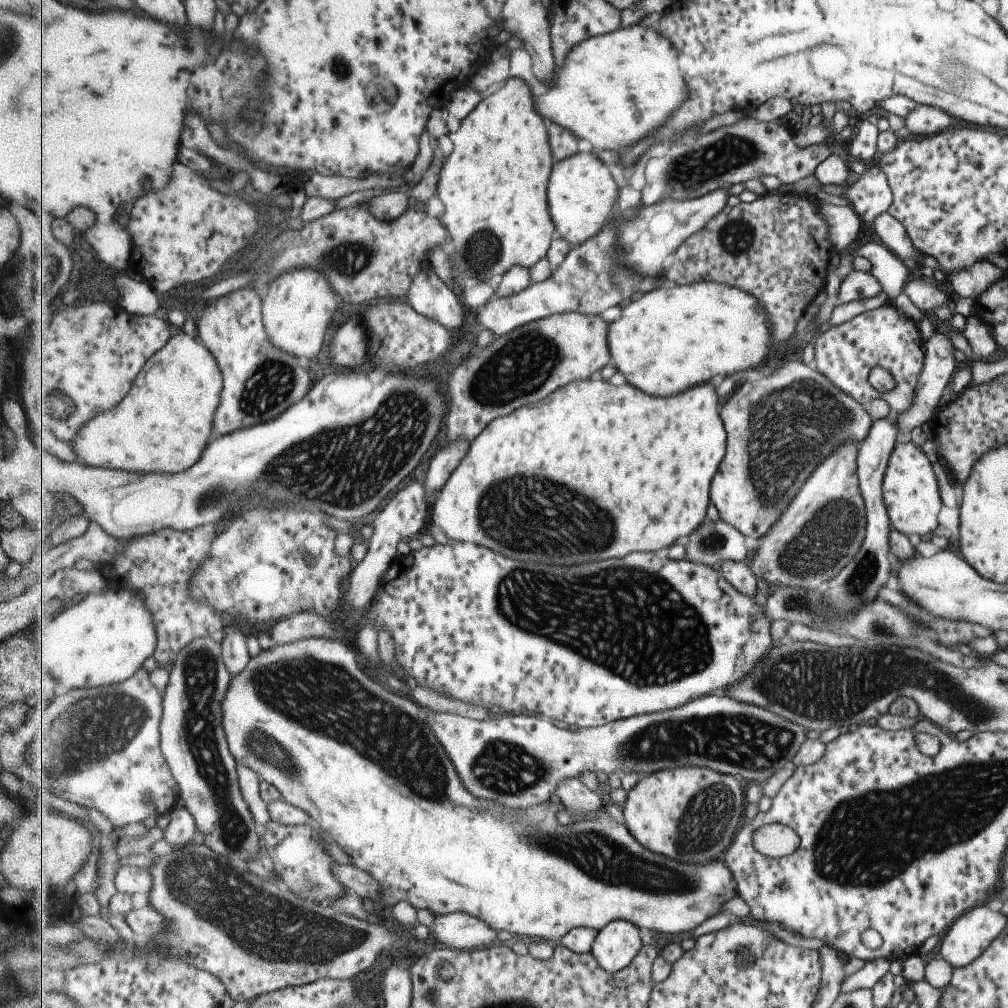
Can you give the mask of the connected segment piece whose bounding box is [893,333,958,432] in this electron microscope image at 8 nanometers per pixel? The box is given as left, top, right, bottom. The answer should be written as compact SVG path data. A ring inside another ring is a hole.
M933 333L930 338L924 342L924 361L921 372L919 373L916 387L914 388L914 399L912 405L904 413L893 414L895 416L896 427L898 431L909 431L915 426L921 426L924 422L927 422L935 408L937 408L938 400L941 394L948 389L953 378L953 370L955 370L956 362L953 357L953 350L955 348L951 345L949 341L949 335L941 333Z

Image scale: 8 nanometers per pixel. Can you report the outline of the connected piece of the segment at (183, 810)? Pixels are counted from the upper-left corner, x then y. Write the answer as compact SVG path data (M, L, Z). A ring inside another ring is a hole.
M175 806L167 814L170 816L170 822L164 831L163 838L171 843L175 849L191 843L198 828L195 817L187 810L187 807Z

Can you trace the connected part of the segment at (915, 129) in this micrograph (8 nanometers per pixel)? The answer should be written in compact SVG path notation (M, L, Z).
M917 105L915 110L912 110L904 118L904 126L911 134L909 138L923 138L929 137L930 134L937 134L953 121L954 118L949 117L942 110L925 105Z

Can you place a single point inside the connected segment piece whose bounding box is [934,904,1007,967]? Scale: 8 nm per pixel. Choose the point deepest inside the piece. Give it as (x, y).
(970, 933)

